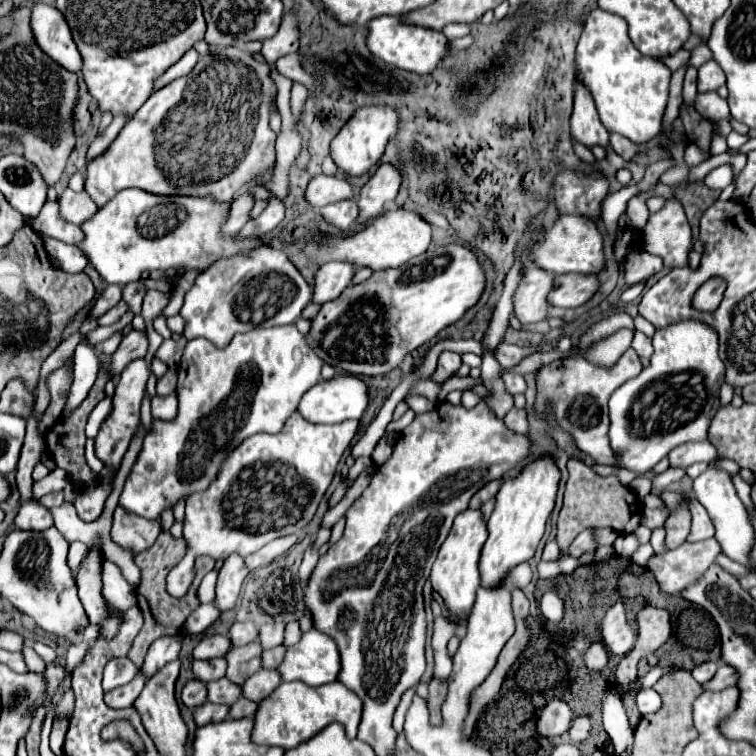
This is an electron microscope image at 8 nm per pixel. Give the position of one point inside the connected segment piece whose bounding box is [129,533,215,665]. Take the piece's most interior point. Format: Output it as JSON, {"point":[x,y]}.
{"point":[169,613]}

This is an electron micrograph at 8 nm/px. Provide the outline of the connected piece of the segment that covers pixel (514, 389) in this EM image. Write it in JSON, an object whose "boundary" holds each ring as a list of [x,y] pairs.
{"boundary":[[[513,371],[507,372],[503,375],[503,381],[507,385],[509,393],[523,393],[525,391],[525,380],[522,375],[514,373]]]}

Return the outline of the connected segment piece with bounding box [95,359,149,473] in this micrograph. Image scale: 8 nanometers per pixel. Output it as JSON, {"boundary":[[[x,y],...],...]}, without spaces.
{"boundary":[[[137,359],[135,363],[127,365],[127,369],[121,373],[121,377],[117,381],[117,389],[115,389],[115,395],[113,395],[113,409],[107,415],[107,419],[103,421],[103,425],[101,425],[101,429],[99,429],[97,437],[95,437],[95,455],[113,473],[119,471],[119,465],[121,465],[121,459],[123,459],[127,447],[129,447],[129,441],[131,441],[131,437],[137,431],[139,407],[141,407],[141,399],[145,395],[147,377],[149,377],[149,369],[147,369],[145,359]]]}

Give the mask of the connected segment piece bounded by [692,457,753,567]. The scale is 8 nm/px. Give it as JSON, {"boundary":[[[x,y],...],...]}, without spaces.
{"boundary":[[[715,457],[711,461],[706,469],[698,478],[693,481],[692,490],[694,497],[703,503],[703,507],[707,509],[717,533],[715,533],[715,539],[719,541],[723,553],[737,561],[737,563],[743,563],[749,567],[749,561],[747,561],[747,553],[753,545],[753,529],[751,529],[751,523],[749,523],[749,515],[747,515],[747,509],[745,505],[741,503],[741,499],[737,497],[737,491],[733,487],[733,481],[731,481],[731,473],[725,471],[725,469],[719,469],[717,463],[721,461],[721,457]]]}

